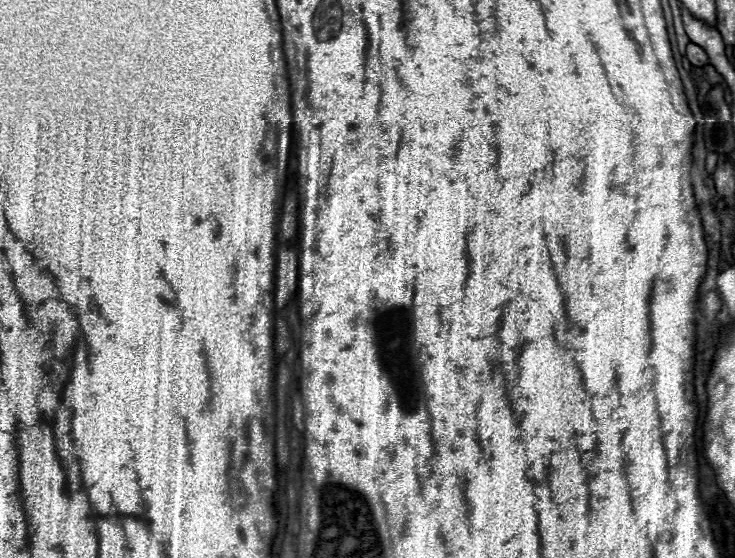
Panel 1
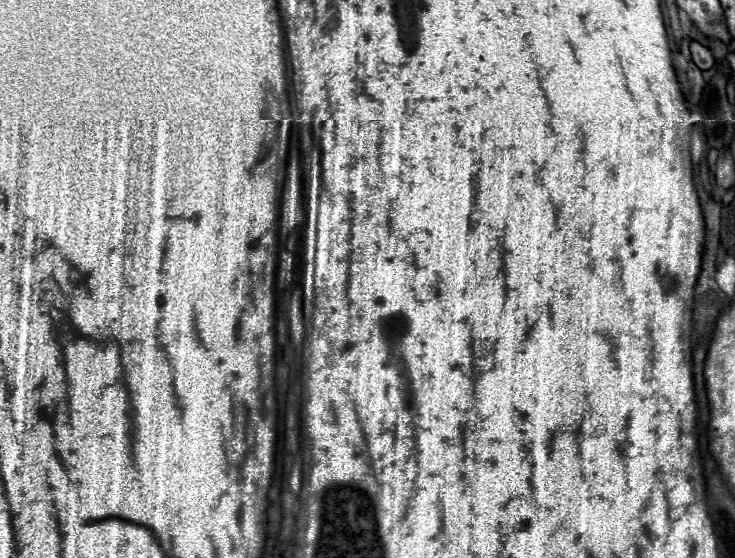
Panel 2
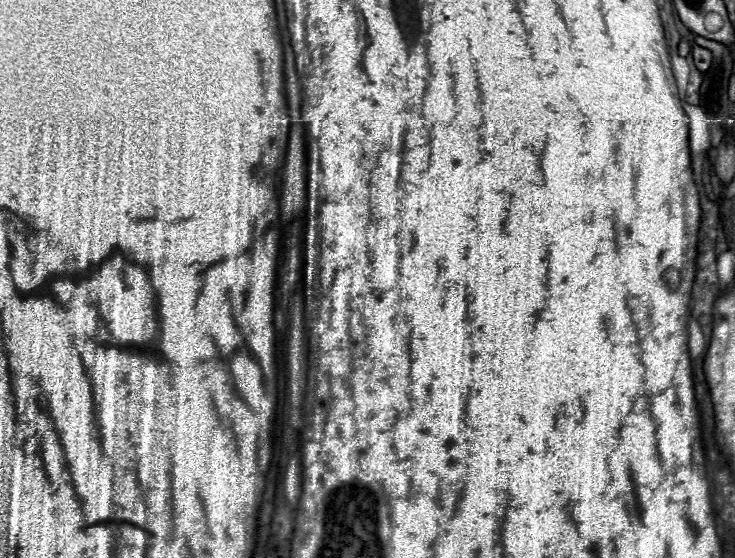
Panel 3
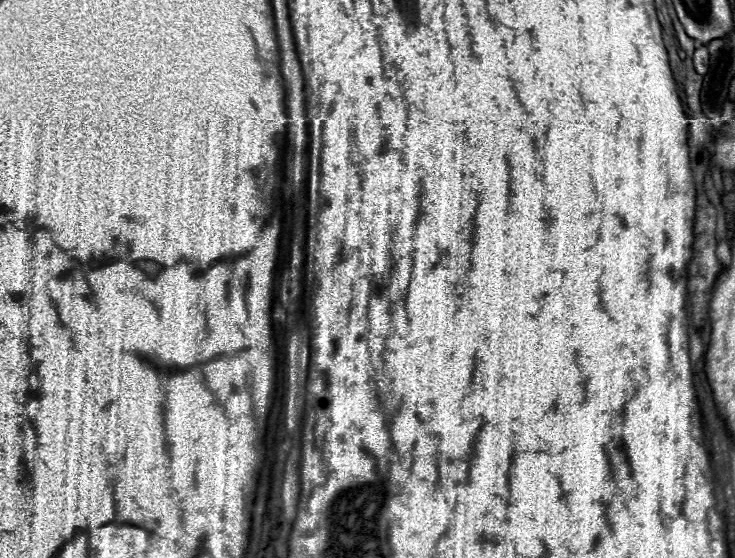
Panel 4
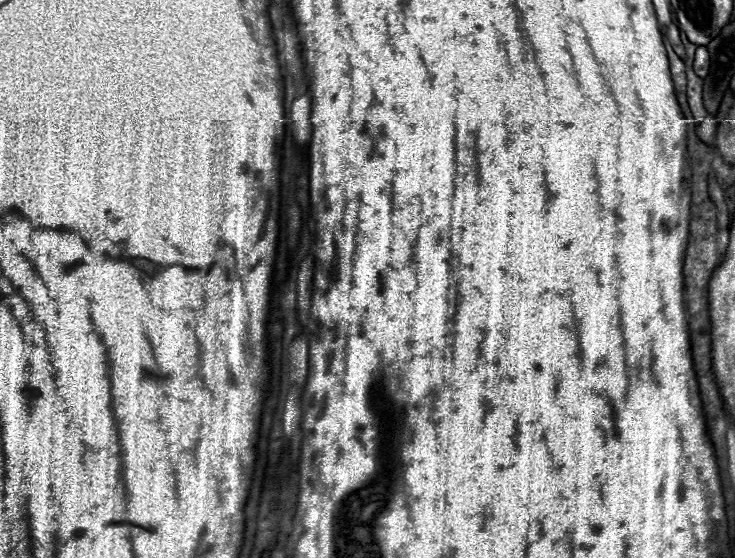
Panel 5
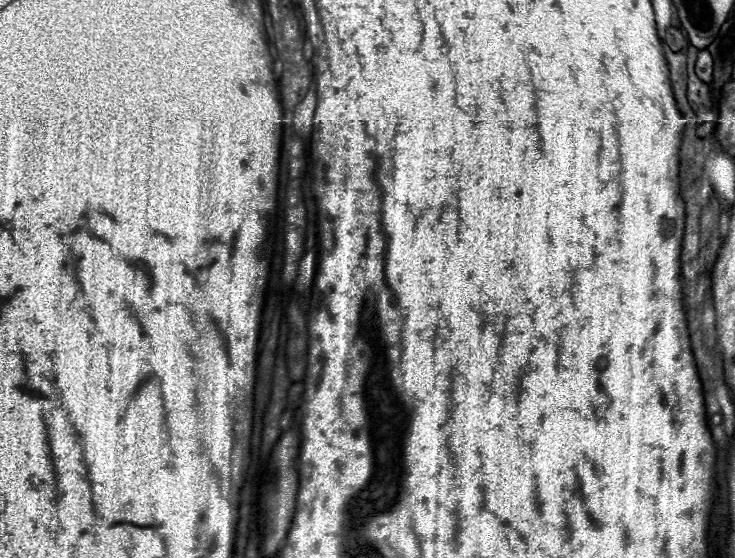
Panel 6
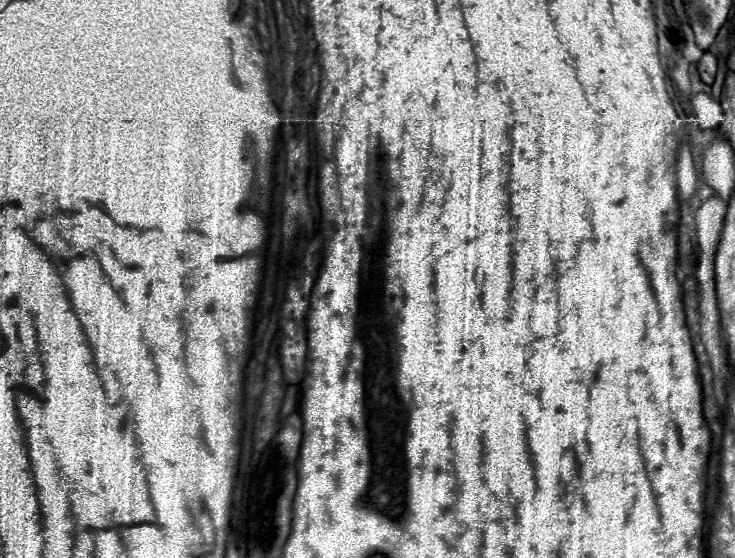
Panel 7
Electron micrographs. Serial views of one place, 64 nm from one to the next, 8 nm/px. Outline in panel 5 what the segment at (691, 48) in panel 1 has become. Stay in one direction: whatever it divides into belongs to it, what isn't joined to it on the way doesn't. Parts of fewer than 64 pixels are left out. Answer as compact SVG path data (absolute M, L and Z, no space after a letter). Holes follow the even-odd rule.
M698 46L696 50L696 58L694 58L694 72L702 78L708 76L708 70L710 70L710 56L708 56L708 50L704 46Z

